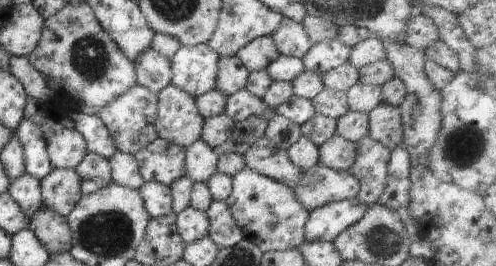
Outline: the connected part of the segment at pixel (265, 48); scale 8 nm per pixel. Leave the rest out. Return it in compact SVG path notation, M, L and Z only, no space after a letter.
M271 36L251 41L238 52L238 59L251 73L253 71L266 70L266 68L279 57L279 53Z

